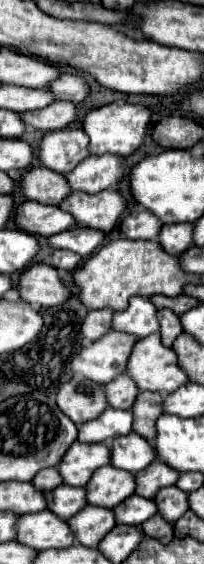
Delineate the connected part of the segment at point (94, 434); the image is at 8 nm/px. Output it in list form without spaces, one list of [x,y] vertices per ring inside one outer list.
[[[107,408],[107,412],[99,416],[99,420],[91,420],[91,424],[79,426],[79,440],[81,442],[109,442],[129,432],[133,432],[133,412]]]

